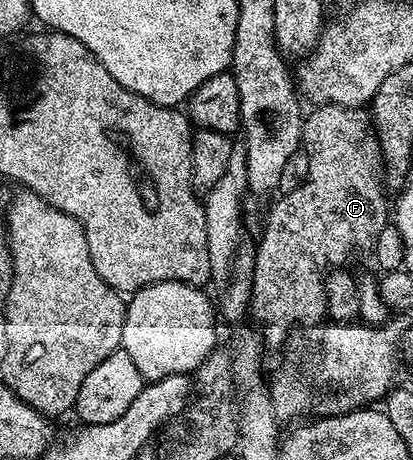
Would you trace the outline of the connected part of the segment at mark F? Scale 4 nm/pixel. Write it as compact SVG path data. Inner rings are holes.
M334 103L319 104L315 106L303 120L302 151L306 153L306 181L290 191L286 192L278 202L270 209L266 217L266 230L262 233L262 242L258 245L258 255L254 259L254 283L249 288L248 313L255 322L274 323L279 321L282 325L290 325L293 321L304 321L300 323L317 323L320 319L321 297L322 297L322 270L324 269L324 253L334 253L336 243L338 245L354 245L359 248L369 246L378 240L380 231L388 223L388 205L386 209L387 186L384 184L384 168L381 147L378 143L378 136L374 130L374 123L371 121L371 114L365 108L350 108L348 106L336 105Z

